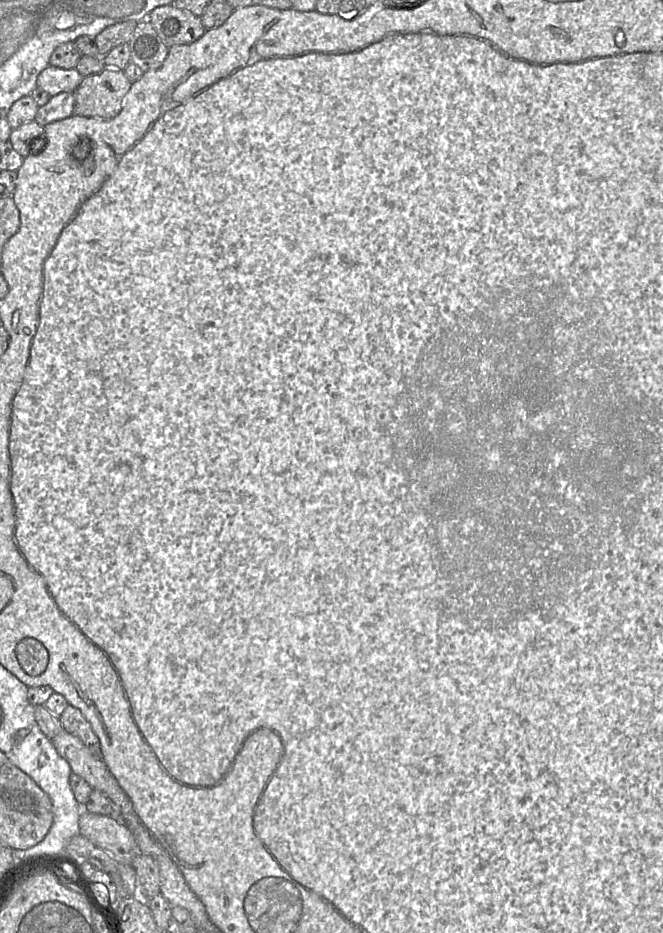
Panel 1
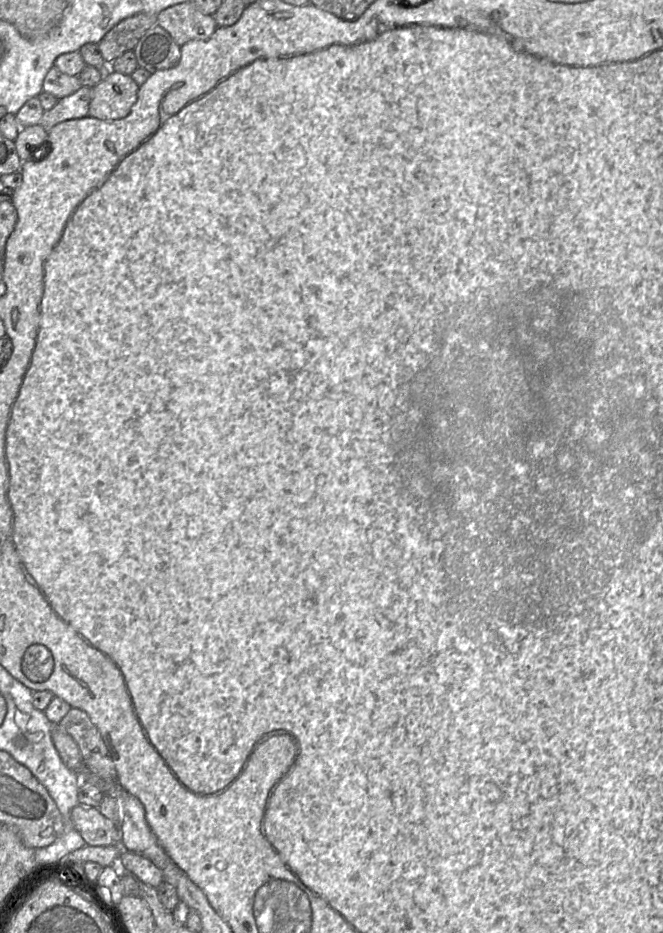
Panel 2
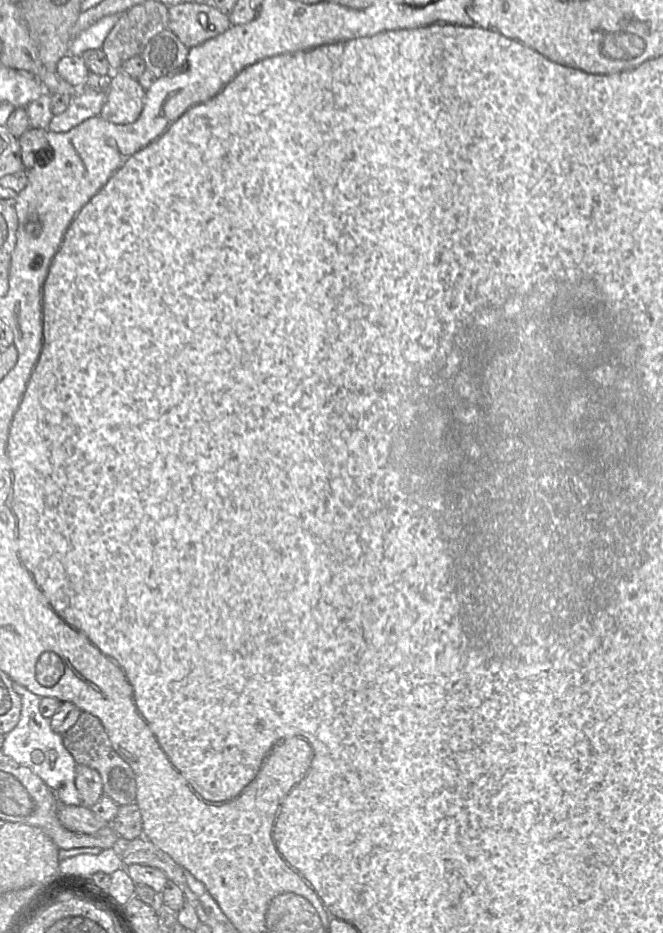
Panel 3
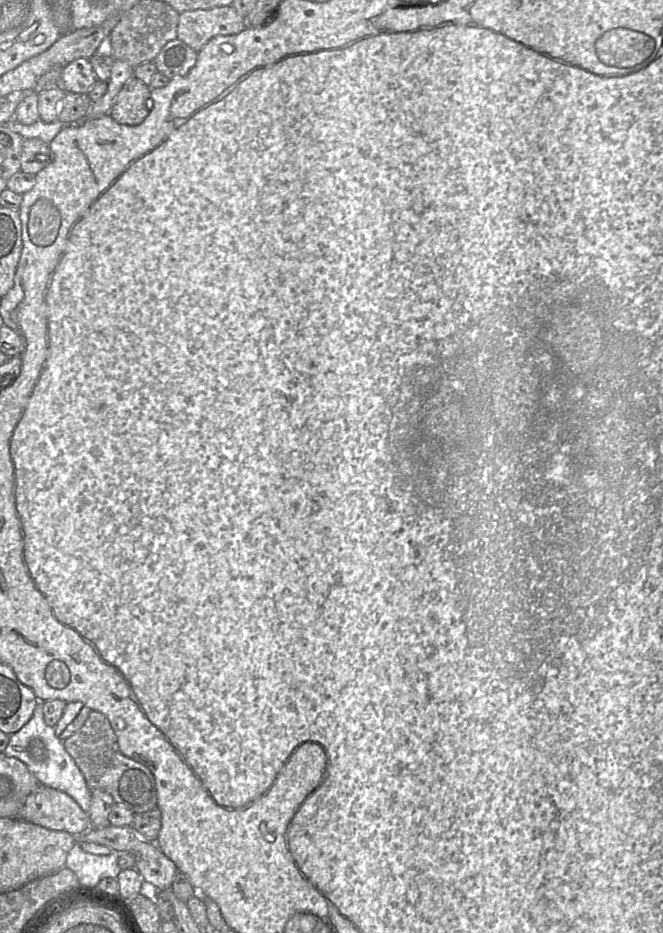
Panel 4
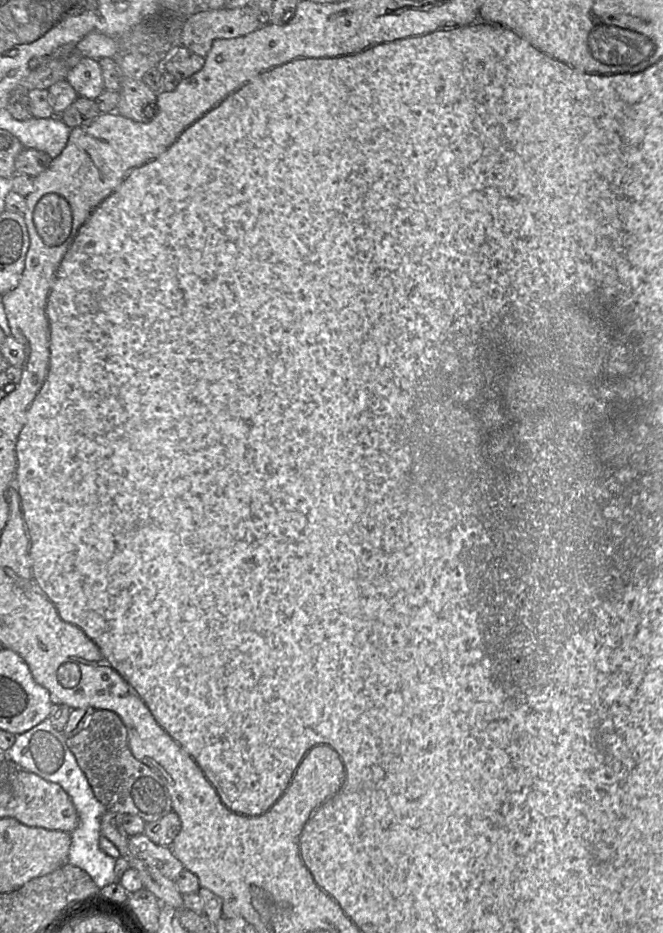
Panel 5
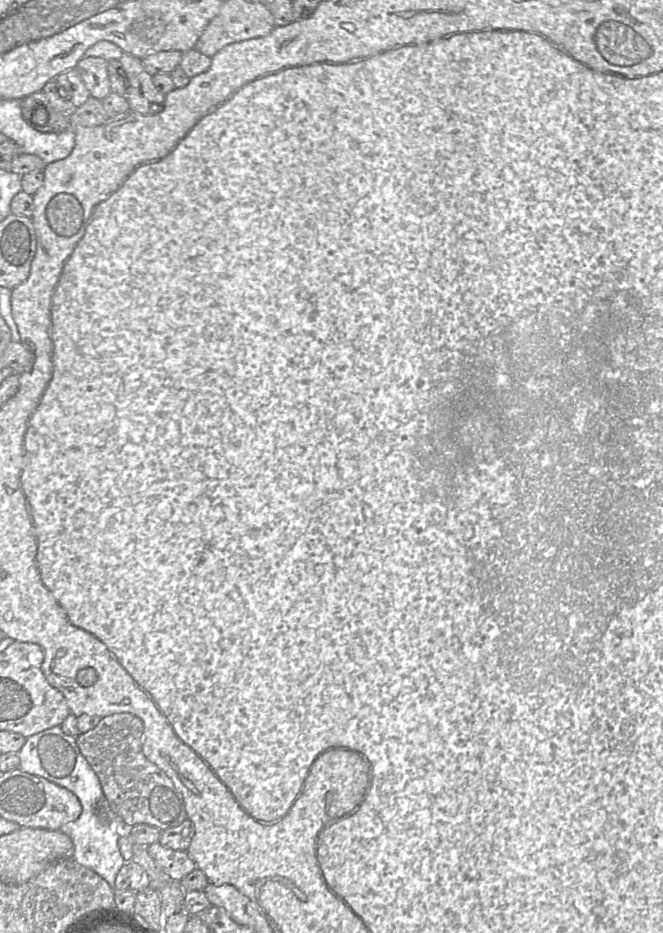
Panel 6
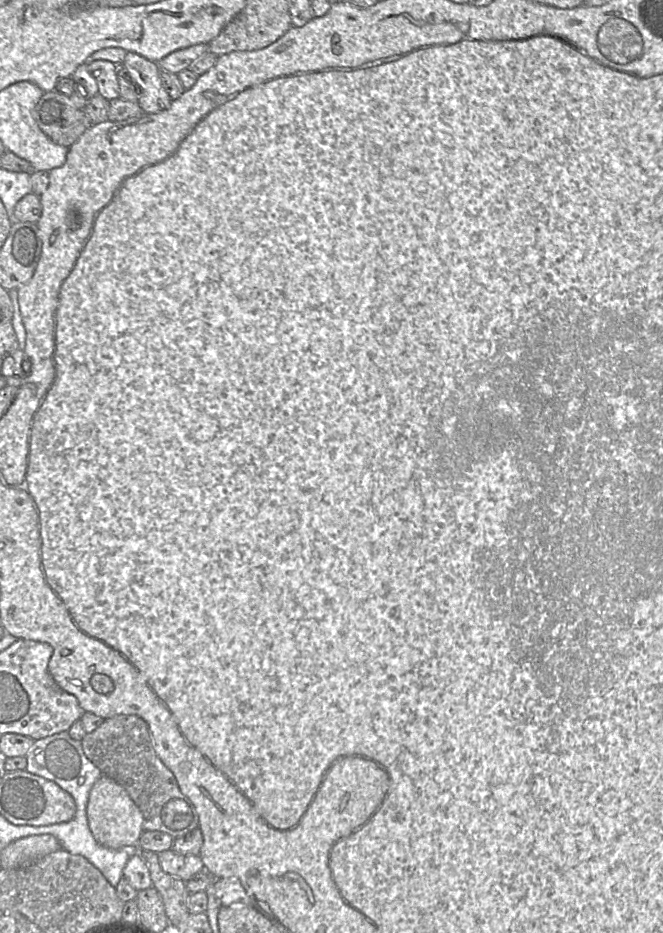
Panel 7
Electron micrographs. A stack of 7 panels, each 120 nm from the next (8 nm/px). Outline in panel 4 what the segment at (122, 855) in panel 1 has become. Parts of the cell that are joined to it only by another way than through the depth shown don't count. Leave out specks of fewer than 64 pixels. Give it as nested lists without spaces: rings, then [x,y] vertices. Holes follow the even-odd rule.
[[[38,784],[26,797],[16,818],[51,830],[65,831],[75,837],[92,828],[88,813],[71,796],[43,784]]]

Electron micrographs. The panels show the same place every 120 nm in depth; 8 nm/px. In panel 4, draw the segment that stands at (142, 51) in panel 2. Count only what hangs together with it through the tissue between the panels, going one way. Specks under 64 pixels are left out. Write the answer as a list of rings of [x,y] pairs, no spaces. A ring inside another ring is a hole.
[[[176,38],[161,49],[153,62],[158,72],[171,79],[186,75],[196,64],[197,55],[198,52]]]

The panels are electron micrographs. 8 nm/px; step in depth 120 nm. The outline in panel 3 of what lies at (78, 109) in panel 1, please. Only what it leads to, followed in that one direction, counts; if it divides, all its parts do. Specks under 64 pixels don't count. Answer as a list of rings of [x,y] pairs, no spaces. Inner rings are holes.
[[[113,71],[108,85],[107,99],[99,116],[120,125],[135,122],[143,110],[146,90],[137,79],[122,71]]]

